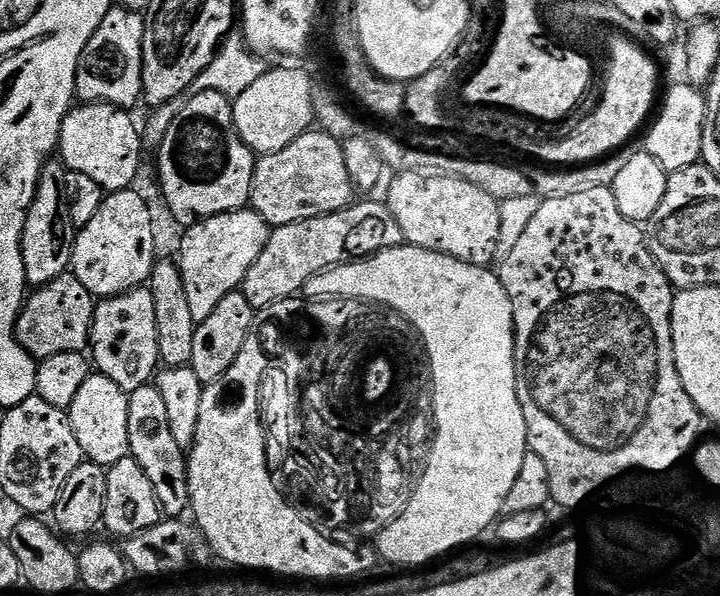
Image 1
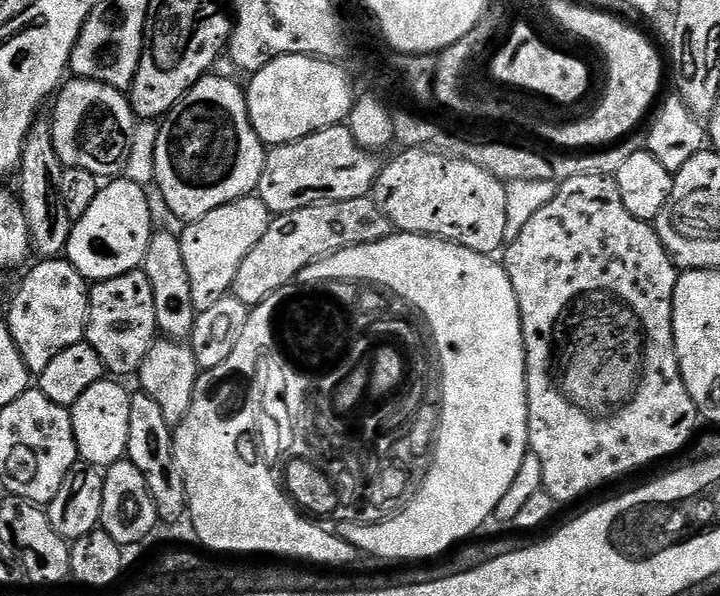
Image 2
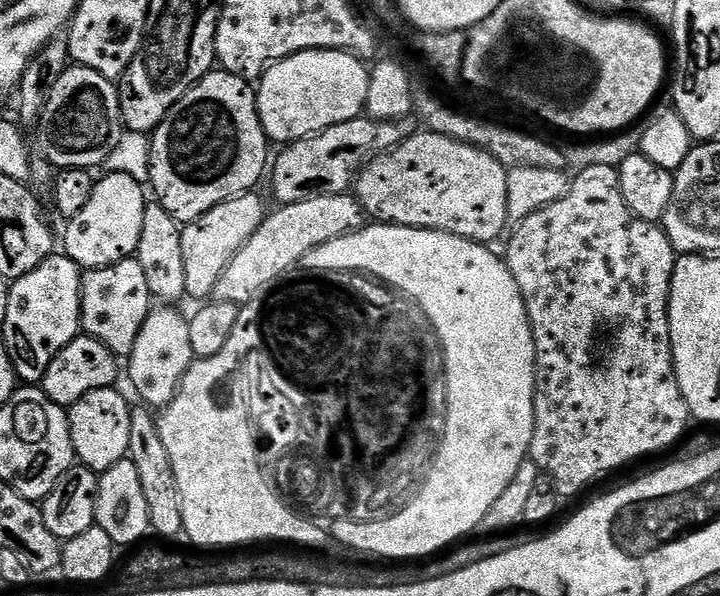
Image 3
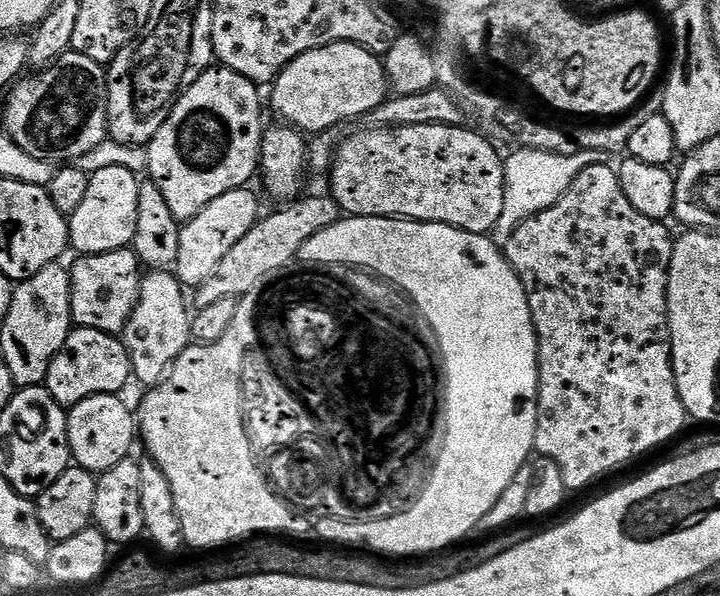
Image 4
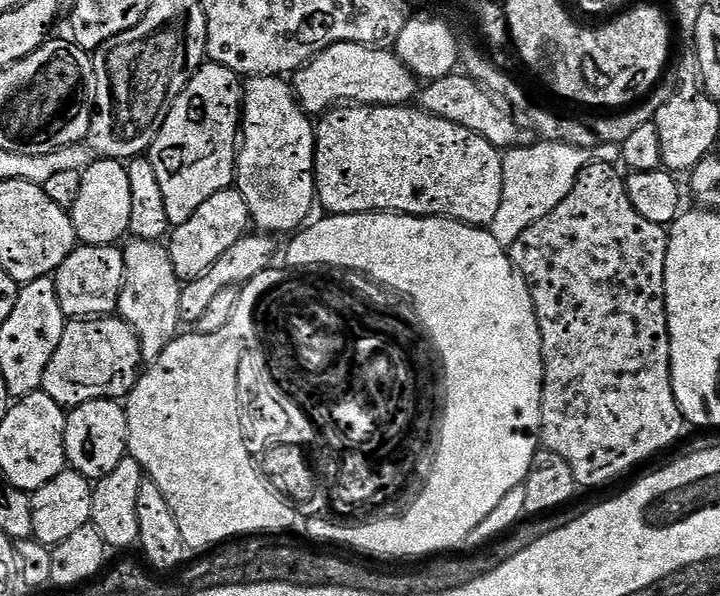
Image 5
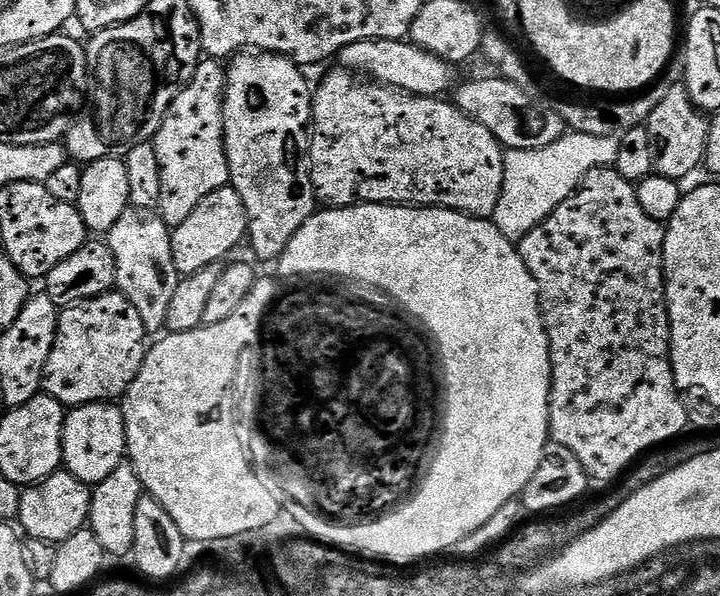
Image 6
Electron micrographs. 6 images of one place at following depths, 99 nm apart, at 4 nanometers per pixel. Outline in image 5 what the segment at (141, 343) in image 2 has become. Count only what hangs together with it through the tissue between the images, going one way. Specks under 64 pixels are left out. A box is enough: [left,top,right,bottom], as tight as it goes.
[54,244,124,317]

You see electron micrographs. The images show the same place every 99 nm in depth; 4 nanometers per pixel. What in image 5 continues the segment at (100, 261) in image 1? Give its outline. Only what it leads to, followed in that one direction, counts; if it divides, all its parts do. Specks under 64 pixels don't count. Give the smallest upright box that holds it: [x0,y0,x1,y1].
[70,159,130,245]

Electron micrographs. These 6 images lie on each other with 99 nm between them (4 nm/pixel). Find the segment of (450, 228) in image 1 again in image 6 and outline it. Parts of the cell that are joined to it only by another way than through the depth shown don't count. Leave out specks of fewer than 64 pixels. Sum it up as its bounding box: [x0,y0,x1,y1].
[308,71,505,217]

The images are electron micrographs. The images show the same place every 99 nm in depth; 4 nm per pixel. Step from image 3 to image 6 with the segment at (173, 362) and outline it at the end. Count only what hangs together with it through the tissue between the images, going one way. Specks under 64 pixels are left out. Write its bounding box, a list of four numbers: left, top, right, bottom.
[106,210,182,334]

